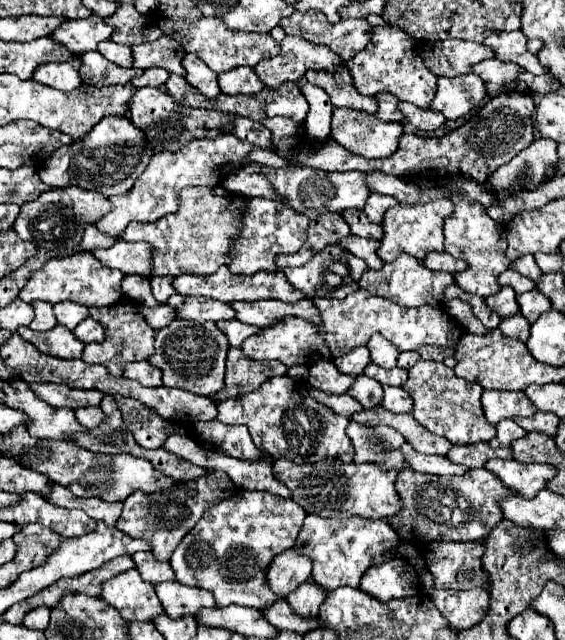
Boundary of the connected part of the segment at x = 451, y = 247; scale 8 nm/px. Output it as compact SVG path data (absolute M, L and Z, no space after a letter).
M463 176L457 178L449 178L443 186L445 188L455 188L459 194L453 194L453 204L455 204L455 212L451 218L445 220L445 250L451 256L463 258L467 262L467 270L465 272L457 272L455 274L455 282L469 294L477 294L477 296L491 296L497 294L501 290L497 278L503 270L507 270L511 266L509 258L505 256L505 248L507 248L507 240L505 240L505 228L501 224L497 224L495 220L489 218L489 214L485 212L485 208L471 200L465 192L463 192Z

